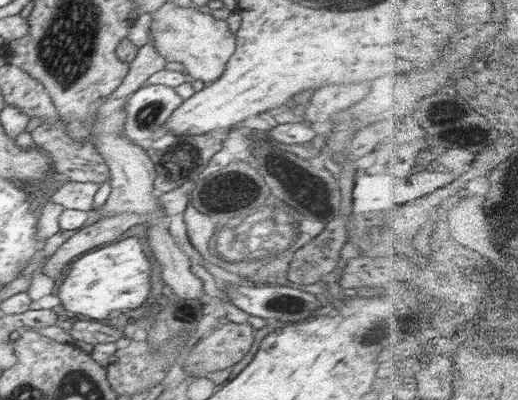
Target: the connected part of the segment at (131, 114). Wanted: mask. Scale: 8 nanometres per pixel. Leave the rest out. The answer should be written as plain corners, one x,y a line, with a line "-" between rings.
143,85
127,97
122,135
139,146
158,139
169,116
184,102
167,85

